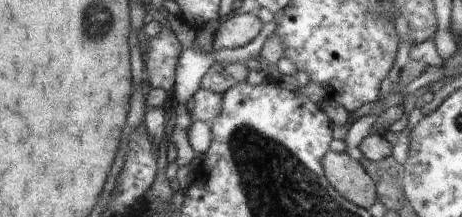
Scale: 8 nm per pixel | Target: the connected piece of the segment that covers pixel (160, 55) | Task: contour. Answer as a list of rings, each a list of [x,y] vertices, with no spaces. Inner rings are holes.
[[[163,26],[158,36],[149,39],[148,57],[145,59],[149,72],[147,88],[161,88],[169,94],[172,92],[182,48],[177,35],[169,27]]]

